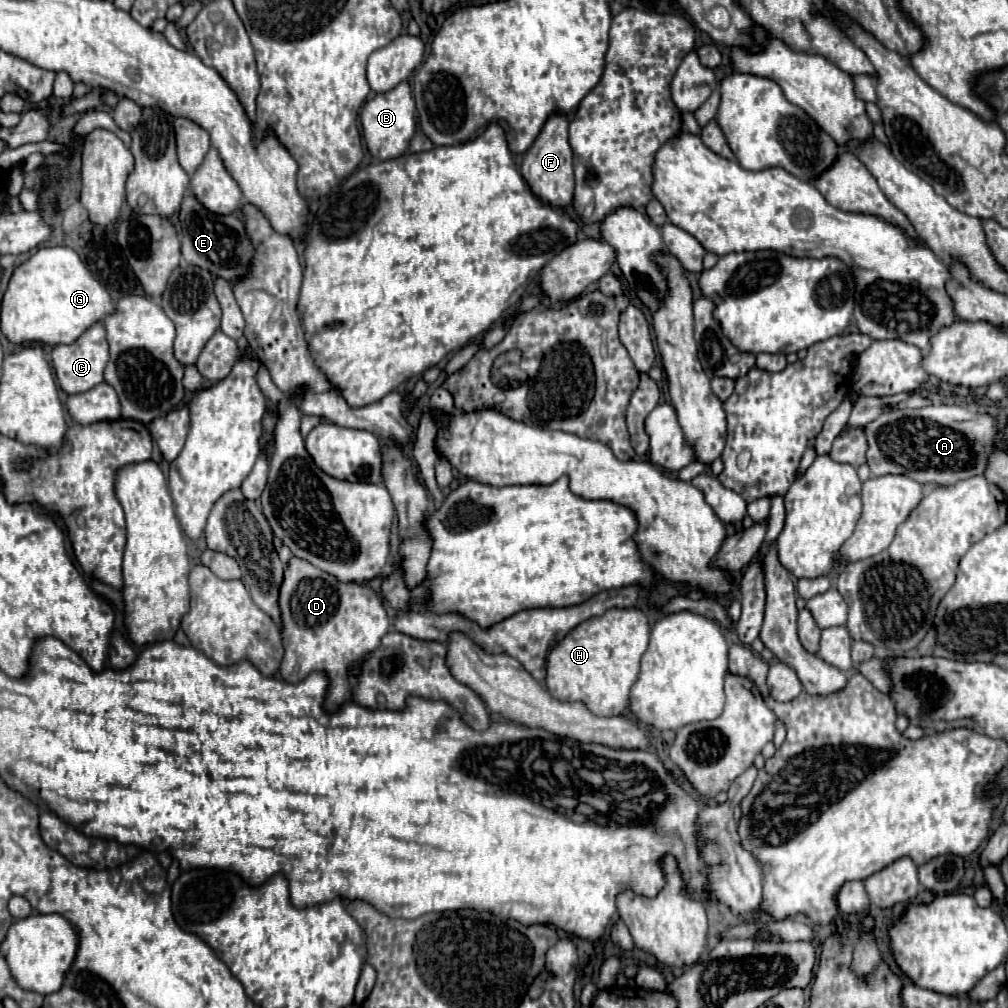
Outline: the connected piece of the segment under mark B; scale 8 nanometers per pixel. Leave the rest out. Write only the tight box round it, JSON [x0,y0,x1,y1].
[361,82,417,160]

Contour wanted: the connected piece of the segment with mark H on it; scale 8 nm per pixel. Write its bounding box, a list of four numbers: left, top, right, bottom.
[547,608,649,716]

